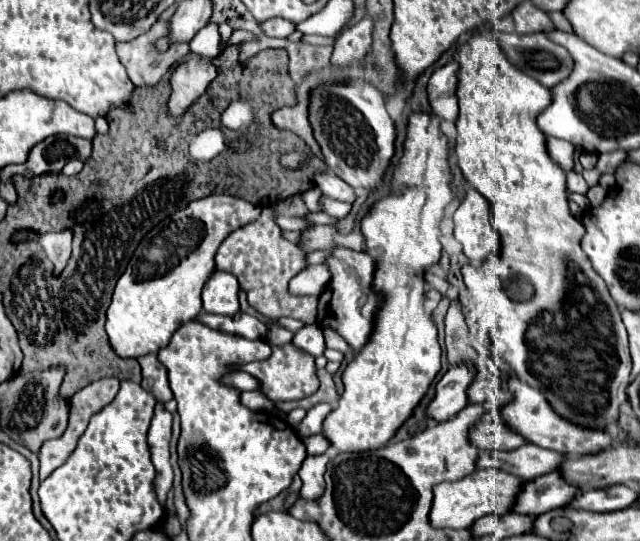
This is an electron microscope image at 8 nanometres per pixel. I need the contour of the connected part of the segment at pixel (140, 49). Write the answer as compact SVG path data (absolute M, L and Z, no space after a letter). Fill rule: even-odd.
M158 21L144 35L140 35L132 41L116 43L116 53L120 57L120 63L126 67L128 77L134 85L150 85L150 87L156 85L170 67L180 63L180 59L184 59L190 53L186 43L172 45L170 51L166 51L162 55L156 53L152 43L154 43L154 39L158 39L166 33L168 33L168 23Z

